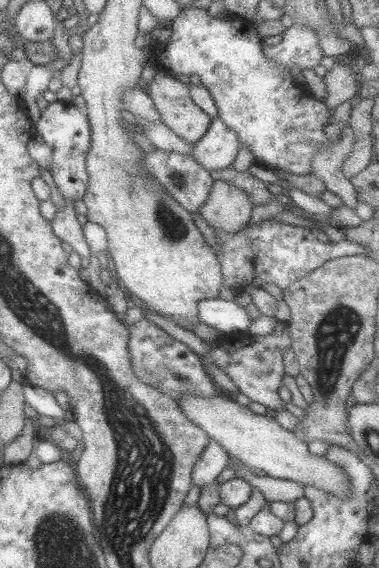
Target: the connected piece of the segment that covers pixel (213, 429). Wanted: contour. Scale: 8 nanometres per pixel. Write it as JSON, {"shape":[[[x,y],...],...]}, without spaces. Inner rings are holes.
{"shape":[[[192,394],[177,400],[177,405],[188,420],[199,426],[211,440],[215,440],[230,456],[238,458],[251,470],[272,478],[295,480],[303,486],[312,485],[339,497],[351,495],[348,475],[337,464],[332,464],[325,456],[312,455],[307,443],[278,424],[276,419],[254,413],[248,405],[239,404],[234,397],[221,394],[214,398],[204,398]]]}

